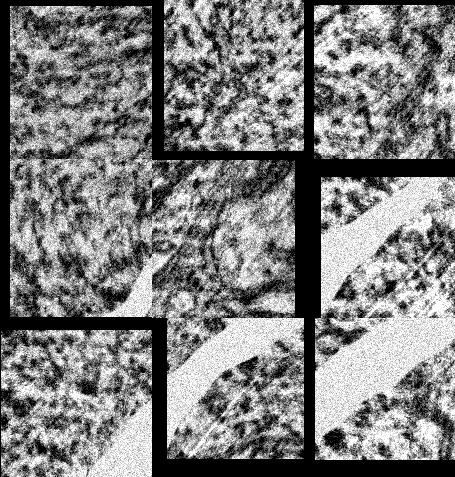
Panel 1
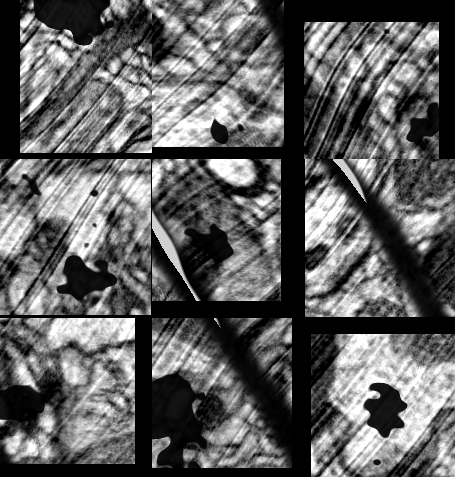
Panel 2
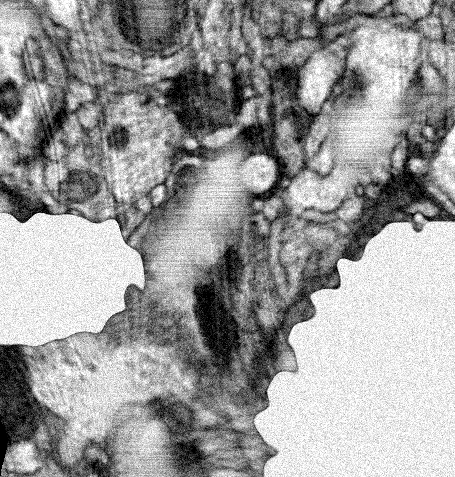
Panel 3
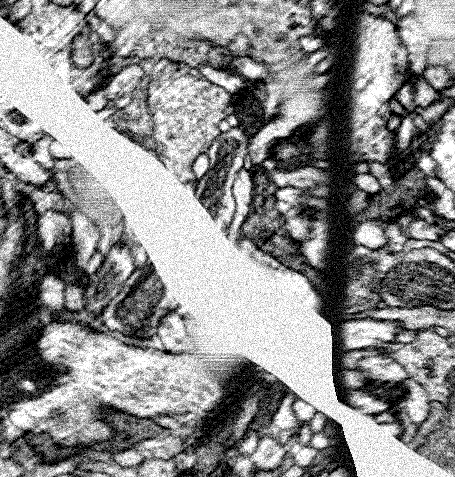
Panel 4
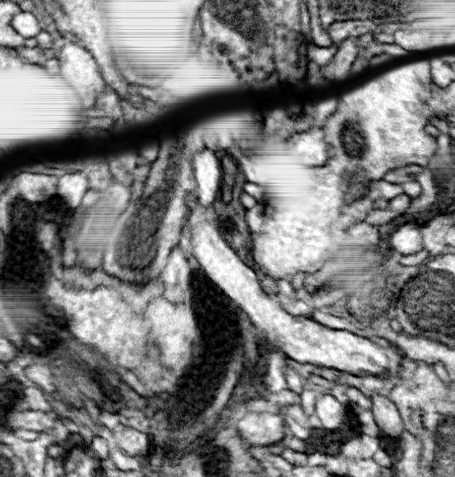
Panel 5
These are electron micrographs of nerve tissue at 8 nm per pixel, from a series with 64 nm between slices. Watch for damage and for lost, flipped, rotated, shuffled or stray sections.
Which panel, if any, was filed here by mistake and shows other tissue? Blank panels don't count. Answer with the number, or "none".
1

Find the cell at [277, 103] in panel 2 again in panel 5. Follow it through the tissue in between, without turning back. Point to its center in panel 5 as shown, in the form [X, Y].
[178, 278]

